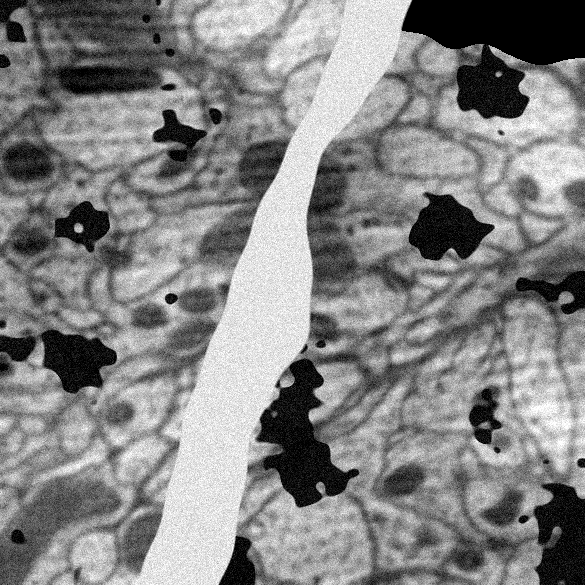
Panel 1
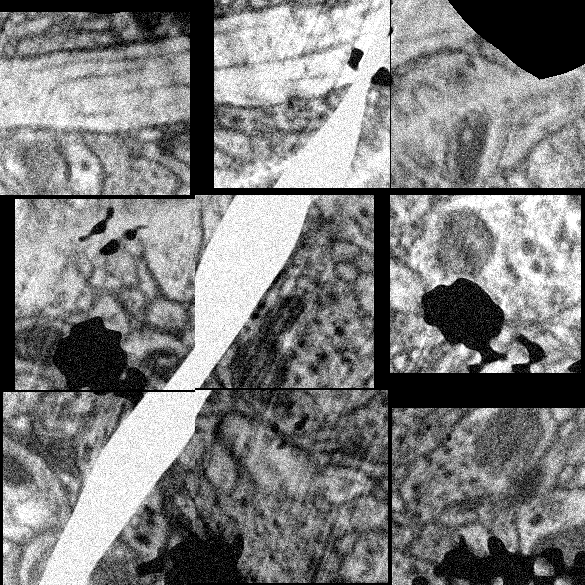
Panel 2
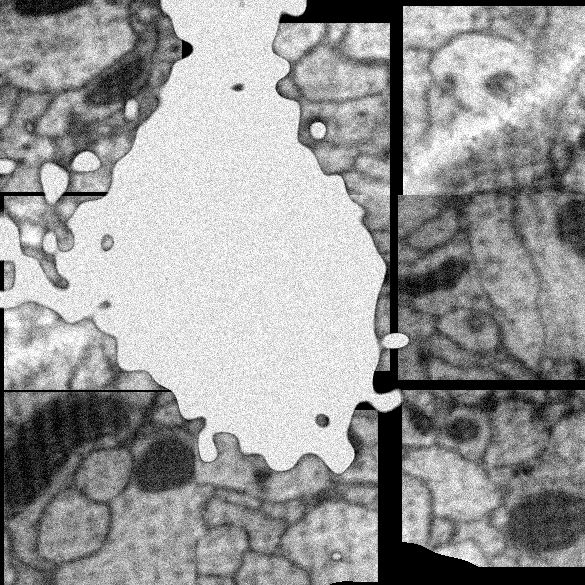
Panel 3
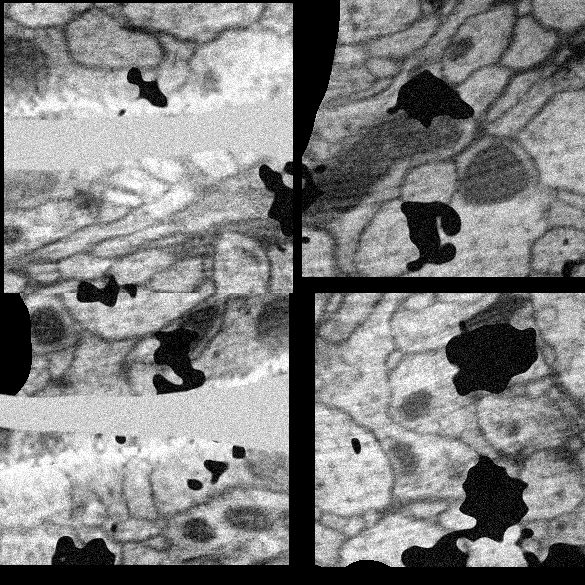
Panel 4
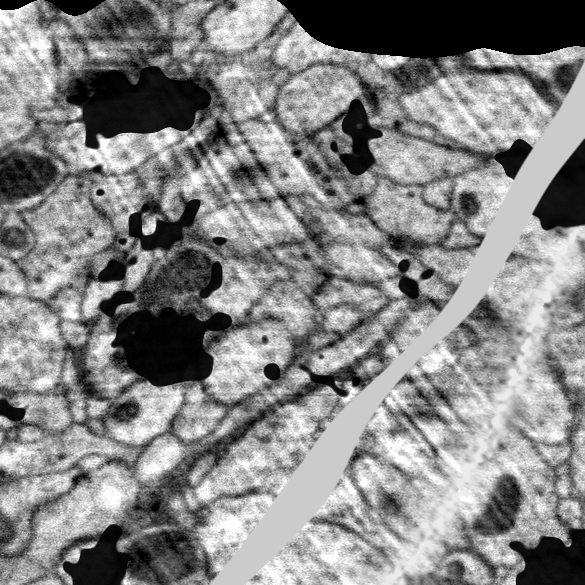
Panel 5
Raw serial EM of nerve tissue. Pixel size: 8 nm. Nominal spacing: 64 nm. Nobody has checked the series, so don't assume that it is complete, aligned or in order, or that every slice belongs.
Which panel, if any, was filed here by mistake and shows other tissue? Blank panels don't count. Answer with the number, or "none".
2

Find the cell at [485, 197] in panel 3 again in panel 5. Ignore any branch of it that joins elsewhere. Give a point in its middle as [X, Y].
[538, 405]

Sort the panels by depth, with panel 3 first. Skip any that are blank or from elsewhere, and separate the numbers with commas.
3, 4, 1, 5

